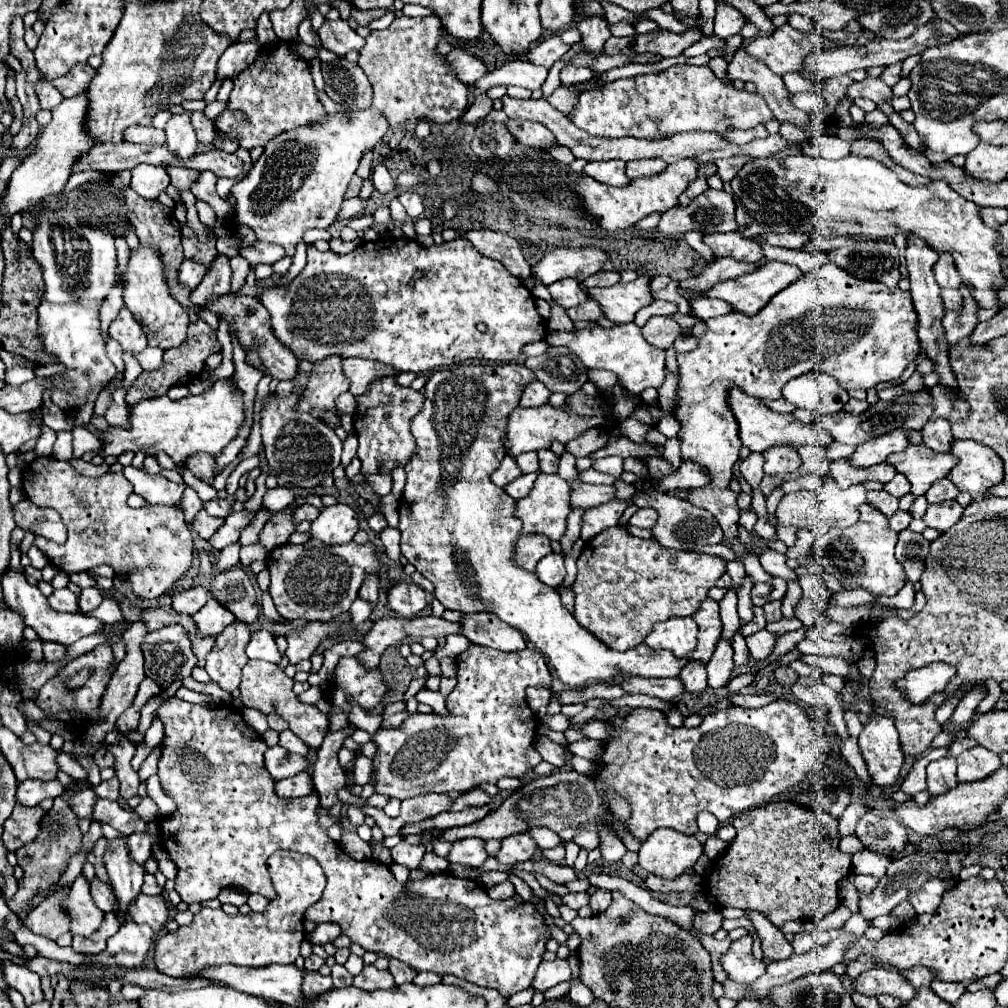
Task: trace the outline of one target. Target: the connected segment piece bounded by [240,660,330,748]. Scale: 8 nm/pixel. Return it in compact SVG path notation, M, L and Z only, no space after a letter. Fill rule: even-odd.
M250 660L244 666L244 670L242 670L240 698L242 698L242 704L246 708L260 710L262 714L276 712L282 718L286 718L288 724L290 724L290 730L298 738L302 738L308 746L316 746L318 748L320 742L324 740L324 736L328 734L328 728L330 728L328 714L322 714L320 710L316 710L316 706L298 702L298 698L292 692L292 680L276 664L270 664L270 662L264 662L264 660Z

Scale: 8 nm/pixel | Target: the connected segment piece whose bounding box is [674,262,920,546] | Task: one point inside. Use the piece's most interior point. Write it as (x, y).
(862, 333)

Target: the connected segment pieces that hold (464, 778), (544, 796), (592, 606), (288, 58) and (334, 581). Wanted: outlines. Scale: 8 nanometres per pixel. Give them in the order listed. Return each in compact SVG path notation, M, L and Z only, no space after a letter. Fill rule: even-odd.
M470 646L456 656L456 664L458 686L448 696L448 710L452 710L450 718L440 718L438 714L412 714L398 728L378 730L372 734L372 742L376 744L376 754L372 758L372 780L378 794L404 800L416 796L418 788L424 788L424 792L466 792L484 782L496 784L502 776L522 778L542 760L534 748L538 722L524 700L524 690L528 686L552 684L544 656L534 648L524 648L520 652L498 652L492 648Z
M560 770L544 778L536 778L530 784L524 784L520 792L514 792L508 796L498 810L492 810L486 818L482 818L476 824L462 826L462 828L448 828L438 840L448 840L456 842L460 838L476 836L484 840L500 840L512 834L526 832L528 828L536 826L546 826L554 832L560 832L564 828L574 828L580 826L580 822L600 822L596 818L600 814L600 798L596 798L596 786L592 786L592 778L586 774L578 774L574 770Z
M614 526L584 544L584 550L578 558L578 576L572 586L576 596L574 618L608 648L626 652L628 648L642 644L656 622L664 622L666 618L674 616L692 616L698 610L700 602L708 596L708 590L724 572L726 560L722 560L720 556L664 550L662 546L656 546L652 538L634 538L624 528Z
M280 40L262 46L260 58L256 58L256 62L248 70L238 74L228 106L230 108L216 118L216 124L222 128L222 132L236 134L240 146L246 150L252 150L254 146L266 146L268 138L284 130L294 130L302 124L312 124L326 114L316 96L308 64L292 50L292 46ZM234 110L242 110L248 120L238 122L232 114Z
M308 540L302 546L284 544L268 554L266 566L270 570L270 596L286 620L332 620L352 606L364 578L380 568L376 548L368 542L358 546L348 542L342 546L328 546L320 540Z

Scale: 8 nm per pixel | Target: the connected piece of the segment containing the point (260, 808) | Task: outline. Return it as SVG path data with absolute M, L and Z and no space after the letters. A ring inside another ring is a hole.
M168 698L160 710L158 710L158 716L162 718L164 722L164 730L166 730L166 736L164 736L164 748L162 748L162 758L158 762L158 776L160 776L160 782L162 782L162 788L168 796L174 798L178 810L164 818L160 822L160 836L162 836L162 842L170 842L170 844L164 844L164 848L168 850L170 858L176 862L178 866L178 876L176 876L176 890L178 894L182 896L184 902L192 904L192 902L204 902L204 900L210 900L210 898L216 898L220 894L220 890L224 888L236 888L236 890L242 890L242 892L248 892L248 894L262 894L266 896L268 900L272 900L276 894L274 894L274 886L272 886L272 880L270 880L270 874L266 870L266 860L276 852L276 850L292 850L292 852L300 852L300 854L308 854L312 858L318 860L318 864L322 866L324 874L326 874L326 888L324 888L324 894L322 898L312 904L308 910L306 910L306 920L314 920L316 924L322 924L322 922L336 922L340 924L342 928L342 934L346 934L354 944L360 944L364 950L368 952L382 952L386 956L392 956L392 958L398 958L402 962L406 962L408 966L412 966L416 972L438 972L438 974L454 974L462 980L468 980L472 984L478 984L478 986L484 986L484 988L494 988L498 990L504 998L510 998L512 994L520 992L520 990L526 990L530 988L532 984L532 978L536 974L536 968L538 964L542 962L542 954L546 952L546 942L550 940L550 930L548 926L544 924L544 918L540 916L540 912L534 908L532 902L518 902L514 898L508 898L508 900L492 900L484 886L476 880L470 880L470 878L456 878L452 874L430 874L422 880L416 880L416 882L404 882L400 884L394 874L386 868L386 864L380 864L380 862L374 862L374 860L354 860L350 858L340 846L338 842L332 842L326 832L318 826L318 796L316 794L308 794L308 796L302 796L302 798L278 798L276 792L274 792L274 778L268 774L268 770L264 770L264 750L268 748L264 744L264 740L260 736L256 736L256 732L242 720L240 712L234 708L234 706L218 706L216 710L210 710L210 708L204 708L204 706L198 706L198 704L190 704L190 702L184 702L180 698Z

